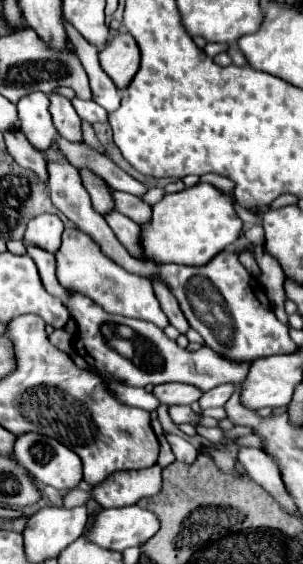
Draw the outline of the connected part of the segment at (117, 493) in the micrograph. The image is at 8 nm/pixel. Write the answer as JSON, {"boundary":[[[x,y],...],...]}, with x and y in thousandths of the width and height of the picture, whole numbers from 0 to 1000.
{"boundary":[[[508,824],[469,835],[376,839],[323,863],[297,867],[297,881],[337,899],[403,899],[455,892],[469,881],[502,881],[535,871],[535,828]]]}

